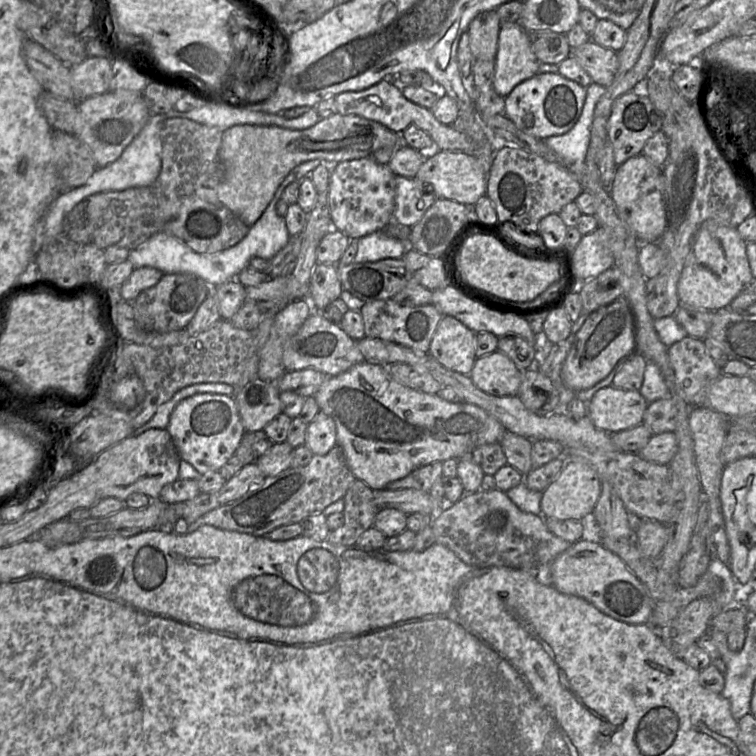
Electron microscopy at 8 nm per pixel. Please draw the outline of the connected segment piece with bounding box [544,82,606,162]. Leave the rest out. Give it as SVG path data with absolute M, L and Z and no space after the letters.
M591 83L586 88L586 99L581 116L567 133L544 139L544 142L565 161L585 162L590 138L594 110L606 87Z

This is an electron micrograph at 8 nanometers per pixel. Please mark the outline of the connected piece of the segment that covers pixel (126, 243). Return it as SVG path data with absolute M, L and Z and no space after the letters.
M168 118L168 122L161 131L162 161L161 170L156 181L150 186L129 188L122 191L101 192L84 198L66 214L64 218L64 235L73 242L94 245L102 250L109 246L119 246L133 250L158 232L174 236L197 253L215 253L234 246L245 237L250 227L224 206L217 196L217 187L223 179L223 166L219 157L223 132L218 128L200 124L189 119Z

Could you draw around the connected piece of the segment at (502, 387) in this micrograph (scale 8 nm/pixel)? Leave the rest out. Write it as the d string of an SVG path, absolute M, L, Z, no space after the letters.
M494 351L478 357L469 374L481 391L498 397L516 396L522 380L522 371L504 353Z

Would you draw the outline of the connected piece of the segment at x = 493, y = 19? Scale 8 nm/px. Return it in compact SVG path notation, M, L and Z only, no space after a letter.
M496 10L482 12L471 21L467 31L474 60L495 61L500 29Z

